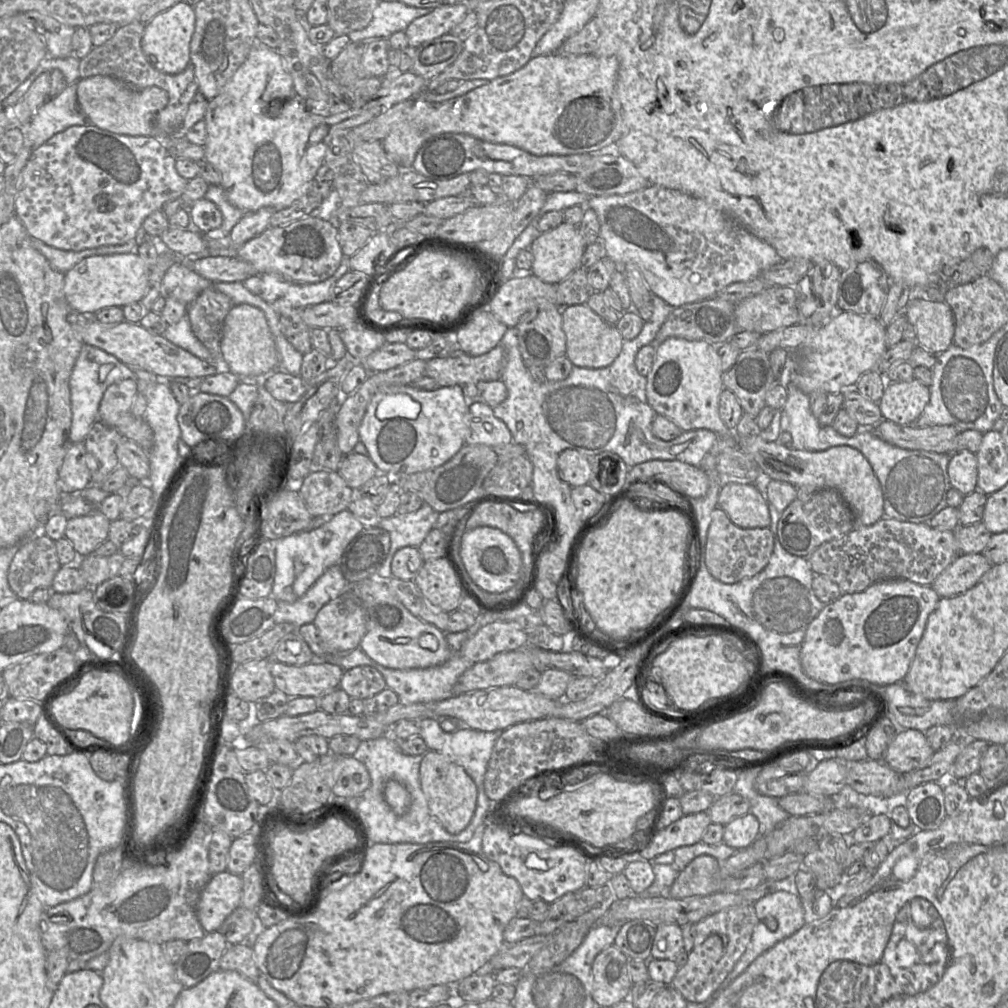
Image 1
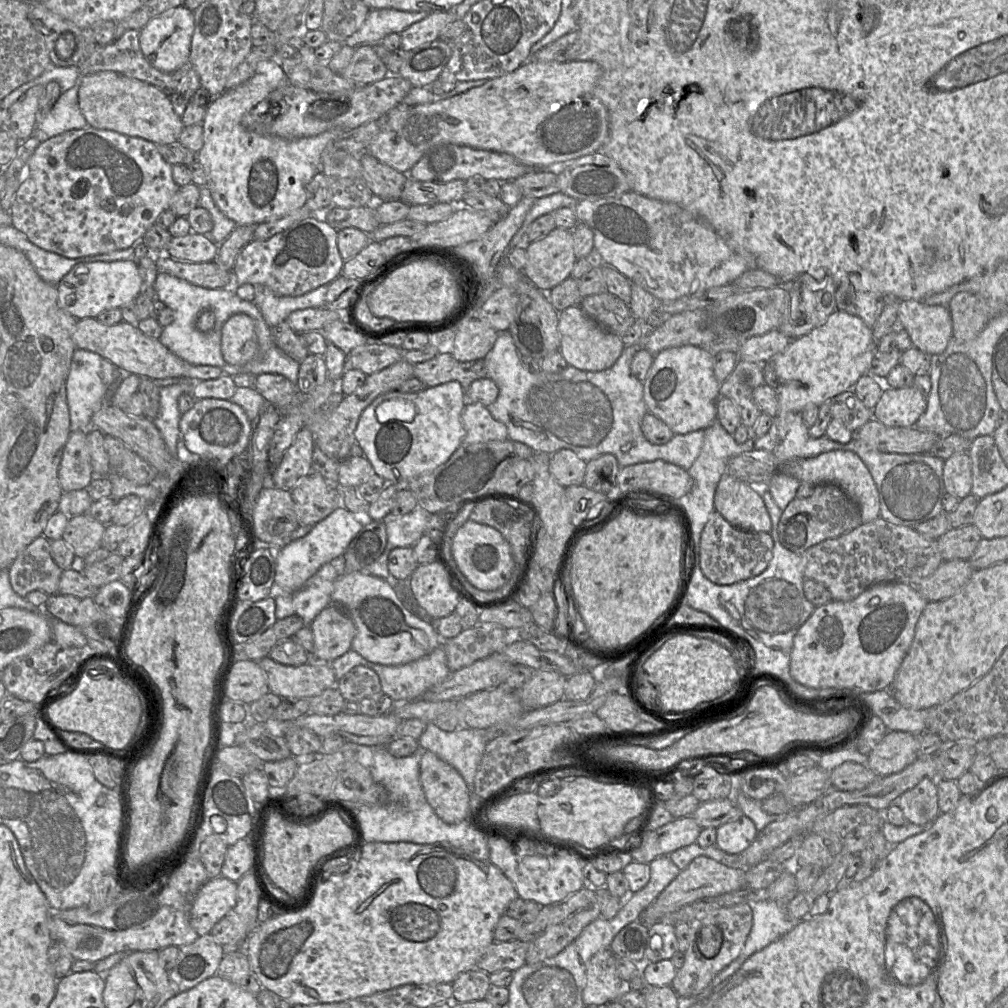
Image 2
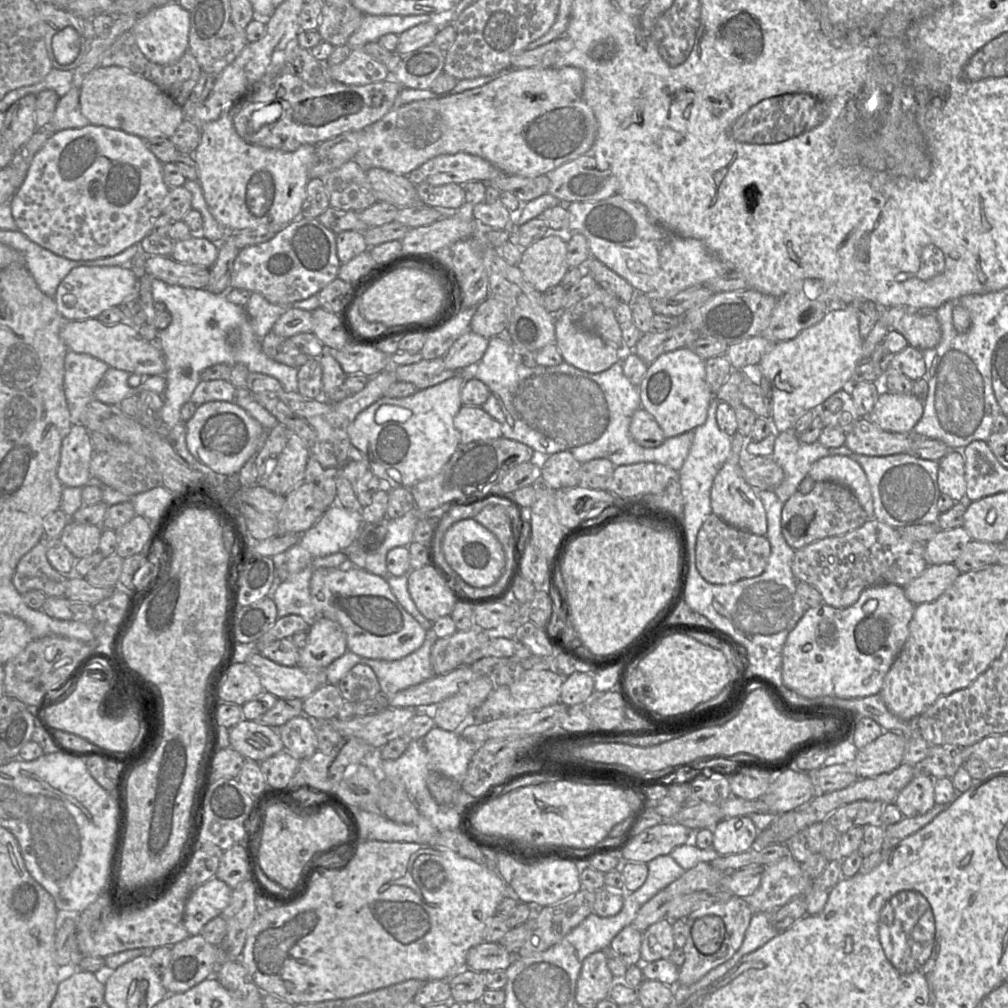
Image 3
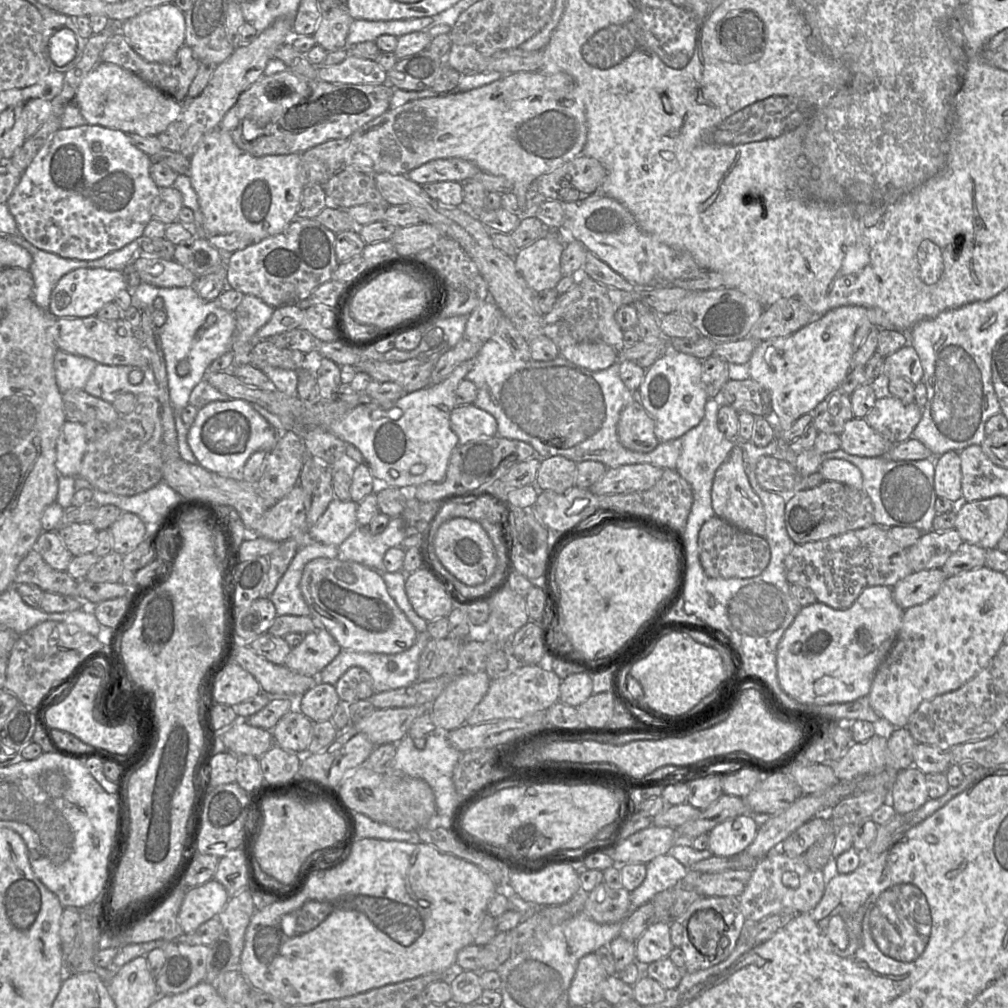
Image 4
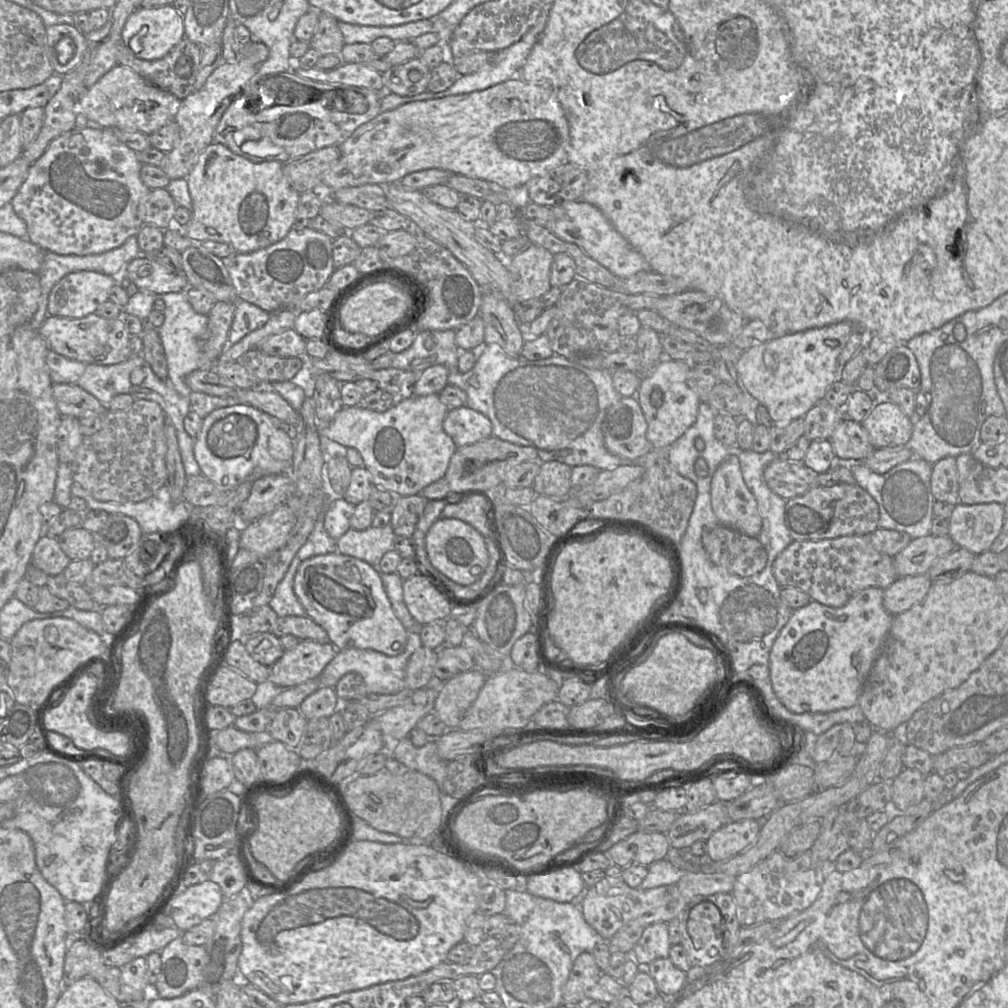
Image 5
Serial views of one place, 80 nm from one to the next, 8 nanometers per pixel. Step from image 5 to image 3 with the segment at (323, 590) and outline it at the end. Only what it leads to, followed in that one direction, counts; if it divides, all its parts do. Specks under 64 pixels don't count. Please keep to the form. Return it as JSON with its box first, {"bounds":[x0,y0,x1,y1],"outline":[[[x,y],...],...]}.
{"bounds":[310,565,427,661],"outline":[[[353,565],[318,568],[310,579],[310,595],[318,615],[338,622],[346,634],[347,649],[361,657],[393,661],[417,650],[427,638],[427,631],[402,607],[386,580]]]}

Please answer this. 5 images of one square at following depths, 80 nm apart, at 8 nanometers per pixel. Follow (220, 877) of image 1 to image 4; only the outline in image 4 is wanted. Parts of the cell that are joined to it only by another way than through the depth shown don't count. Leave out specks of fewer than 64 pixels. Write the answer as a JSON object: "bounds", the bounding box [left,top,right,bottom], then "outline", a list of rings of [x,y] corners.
{"bounds":[178,879,230,934],"outline":[[[216,879],[188,888],[182,901],[178,922],[185,934],[193,933],[201,924],[225,908],[230,896]]]}

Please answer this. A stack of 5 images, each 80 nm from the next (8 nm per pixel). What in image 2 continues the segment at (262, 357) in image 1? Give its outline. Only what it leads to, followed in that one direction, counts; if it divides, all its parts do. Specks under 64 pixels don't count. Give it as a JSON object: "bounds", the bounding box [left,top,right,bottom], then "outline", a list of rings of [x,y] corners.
{"bounds":[221,314,260,365],"outline":[[[247,314],[232,315],[222,327],[221,352],[230,365],[244,365],[260,357],[253,319]]]}

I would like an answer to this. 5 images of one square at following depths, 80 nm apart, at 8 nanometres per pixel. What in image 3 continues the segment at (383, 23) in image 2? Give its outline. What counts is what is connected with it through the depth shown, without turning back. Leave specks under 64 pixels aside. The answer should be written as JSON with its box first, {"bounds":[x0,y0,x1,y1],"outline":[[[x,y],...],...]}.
{"bounds":[347,14,433,48],"outline":[[[433,14],[422,15],[364,15],[360,26],[349,37],[347,44],[352,48],[363,47],[375,42],[385,34],[402,32],[431,20]]]}

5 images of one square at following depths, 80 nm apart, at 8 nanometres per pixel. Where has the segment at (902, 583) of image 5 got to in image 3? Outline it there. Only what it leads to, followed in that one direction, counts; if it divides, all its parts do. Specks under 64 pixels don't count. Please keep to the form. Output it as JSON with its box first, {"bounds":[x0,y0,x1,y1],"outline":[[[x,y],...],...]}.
{"bounds":[903,563,960,606],"outline":[[[953,563],[928,566],[920,576],[903,587],[905,595],[916,606],[932,602],[941,596],[960,574]]]}

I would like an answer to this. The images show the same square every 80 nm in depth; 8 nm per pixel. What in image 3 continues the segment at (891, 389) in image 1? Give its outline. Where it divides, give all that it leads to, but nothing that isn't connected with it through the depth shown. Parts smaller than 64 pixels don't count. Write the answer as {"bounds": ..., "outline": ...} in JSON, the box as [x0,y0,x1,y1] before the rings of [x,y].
{"bounds":[867,392,924,433],"outline":[[[885,392],[878,396],[867,418],[883,430],[911,433],[921,419],[924,403],[911,394]]]}

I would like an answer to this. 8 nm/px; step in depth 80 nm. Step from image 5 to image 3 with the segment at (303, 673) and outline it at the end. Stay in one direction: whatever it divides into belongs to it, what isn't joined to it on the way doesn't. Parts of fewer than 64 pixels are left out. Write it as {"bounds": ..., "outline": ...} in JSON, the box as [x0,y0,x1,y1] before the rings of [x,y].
{"bounds":[298,616,346,669],"outline":[[[318,616],[307,631],[307,642],[300,649],[298,666],[325,669],[346,651],[346,634],[341,625],[330,618]]]}

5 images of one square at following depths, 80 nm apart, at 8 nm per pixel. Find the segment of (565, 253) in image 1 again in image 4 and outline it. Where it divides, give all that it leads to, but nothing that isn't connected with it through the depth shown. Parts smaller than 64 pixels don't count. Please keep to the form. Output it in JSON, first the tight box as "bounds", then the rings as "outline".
{"bounds":[513,237,564,292],"outline":[[[544,237],[518,250],[513,258],[515,268],[533,292],[555,289],[562,278],[564,247],[555,237]]]}

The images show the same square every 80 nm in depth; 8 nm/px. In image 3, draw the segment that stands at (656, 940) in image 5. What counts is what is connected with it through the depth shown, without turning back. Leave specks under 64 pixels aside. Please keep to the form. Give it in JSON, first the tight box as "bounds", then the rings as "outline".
{"bounds":[641,919,675,962],"outline":[[[661,919],[643,932],[641,959],[646,962],[668,959],[675,947],[672,921]]]}

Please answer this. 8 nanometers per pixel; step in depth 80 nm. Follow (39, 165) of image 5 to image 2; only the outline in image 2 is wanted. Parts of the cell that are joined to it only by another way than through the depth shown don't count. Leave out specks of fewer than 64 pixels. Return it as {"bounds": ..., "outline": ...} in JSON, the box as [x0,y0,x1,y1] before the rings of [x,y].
{"bounds":[10,124,179,259],"outline":[[[87,124],[83,128],[68,130],[43,141],[35,149],[21,173],[21,183],[10,208],[11,225],[24,233],[33,244],[67,258],[74,259],[107,254],[116,250],[126,249],[139,242],[147,230],[155,224],[157,217],[169,208],[179,187],[172,176],[172,165],[163,159],[155,143],[141,137],[128,136],[107,129],[98,129]]]}

